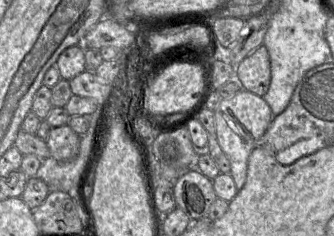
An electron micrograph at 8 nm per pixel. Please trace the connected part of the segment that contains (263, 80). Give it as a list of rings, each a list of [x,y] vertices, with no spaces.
[[[262,44],[235,67],[235,79],[242,89],[264,96],[271,81],[270,58]]]

